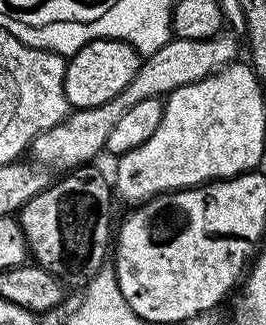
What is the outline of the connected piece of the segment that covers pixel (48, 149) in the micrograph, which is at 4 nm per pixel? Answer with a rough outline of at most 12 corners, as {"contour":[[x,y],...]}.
{"contour":[[171,39],[94,109],[73,109],[28,147],[72,171],[105,149],[119,118],[238,60],[237,41]]}

